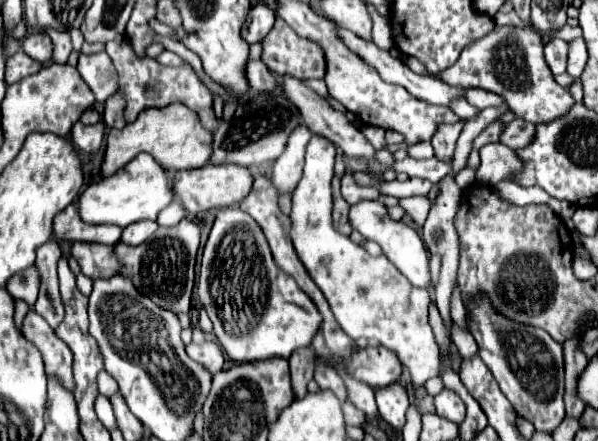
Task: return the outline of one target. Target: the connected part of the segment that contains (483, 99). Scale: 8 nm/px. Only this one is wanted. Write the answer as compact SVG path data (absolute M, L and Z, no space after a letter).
M469 88L469 90L467 90L467 102L473 104L475 108L483 110L483 108L489 108L489 106L497 106L497 104L501 104L503 98L499 98L499 96L493 94L493 92L481 90L481 88Z

